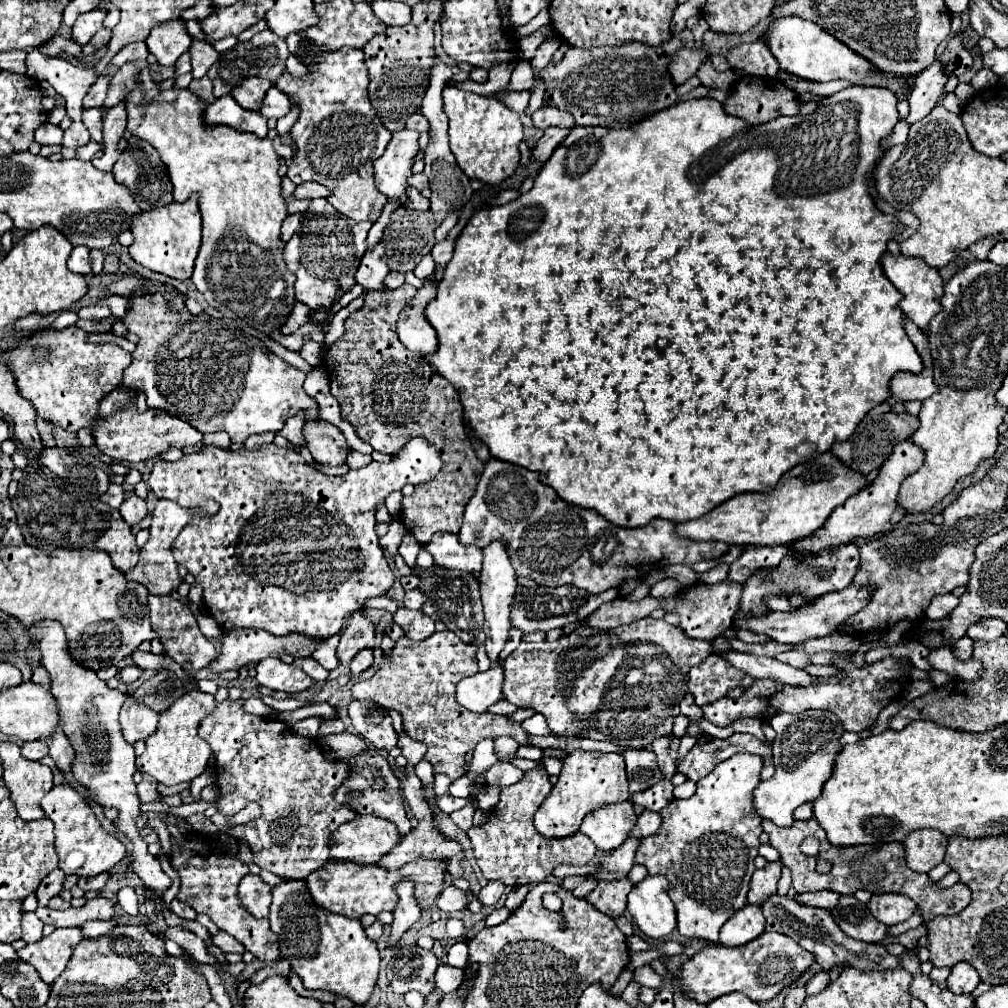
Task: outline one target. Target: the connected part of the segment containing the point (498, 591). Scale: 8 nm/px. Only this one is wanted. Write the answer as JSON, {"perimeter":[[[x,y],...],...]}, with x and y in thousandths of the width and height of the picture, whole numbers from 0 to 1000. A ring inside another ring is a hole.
{"perimeter":[[[489,539],[489,543],[485,543],[485,547],[479,547],[481,555],[479,555],[479,564],[475,568],[475,578],[477,578],[477,596],[481,602],[481,644],[483,650],[487,654],[487,662],[491,662],[495,658],[495,648],[499,646],[503,634],[505,634],[505,598],[509,596],[511,584],[513,584],[513,572],[511,566],[505,559],[505,553],[501,551],[501,543],[497,539]]]}

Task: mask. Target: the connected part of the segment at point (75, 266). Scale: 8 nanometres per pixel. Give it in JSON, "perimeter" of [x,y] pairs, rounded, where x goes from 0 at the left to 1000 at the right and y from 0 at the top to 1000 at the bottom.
{"perimeter":[[[74,245],[68,255],[68,267],[72,271],[86,273],[90,271],[90,259],[88,259],[88,247],[86,245]]]}

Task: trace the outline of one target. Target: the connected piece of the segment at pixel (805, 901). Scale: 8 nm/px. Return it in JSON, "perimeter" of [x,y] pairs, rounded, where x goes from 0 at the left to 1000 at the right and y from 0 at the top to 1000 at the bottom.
{"perimeter":[[[809,884],[809,886],[797,886],[789,890],[795,898],[801,900],[813,900],[813,902],[826,902],[830,898],[832,886],[828,884]]]}

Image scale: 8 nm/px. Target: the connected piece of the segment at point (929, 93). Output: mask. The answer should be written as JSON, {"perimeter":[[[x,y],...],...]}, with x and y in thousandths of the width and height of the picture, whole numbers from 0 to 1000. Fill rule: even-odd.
{"perimeter":[[[930,59],[926,63],[926,66],[920,66],[914,74],[910,74],[906,90],[900,96],[904,108],[902,108],[902,114],[896,120],[900,124],[906,124],[906,122],[914,120],[918,114],[922,114],[924,108],[932,102],[938,82],[939,82],[939,74],[936,72],[936,64]]]}

